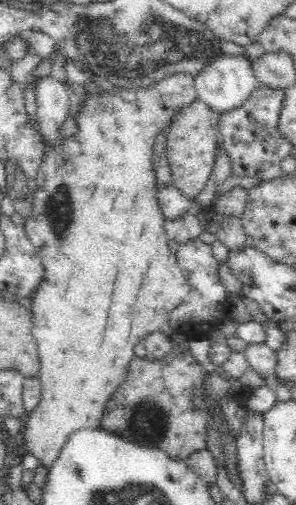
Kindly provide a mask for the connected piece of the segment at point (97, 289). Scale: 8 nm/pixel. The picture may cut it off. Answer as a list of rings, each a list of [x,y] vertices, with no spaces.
[[[174,73],[169,74],[164,80],[152,84],[149,88],[122,90],[116,94],[108,94],[102,91],[94,98],[86,97],[85,106],[81,113],[75,118],[76,123],[80,125],[80,132],[74,138],[66,139],[66,146],[52,148],[47,144],[46,162],[36,175],[35,184],[38,190],[35,190],[34,196],[34,217],[25,224],[25,233],[37,251],[42,265],[46,270],[46,278],[42,282],[37,293],[32,296],[32,310],[34,311],[34,328],[40,332],[34,332],[34,339],[38,340],[40,348],[40,362],[42,363],[42,374],[38,378],[42,387],[42,398],[40,404],[30,411],[30,416],[24,420],[24,428],[21,433],[21,440],[26,448],[27,454],[32,454],[38,465],[42,468],[50,469],[56,460],[62,448],[74,431],[77,430],[98,430],[101,428],[102,418],[106,414],[106,406],[110,398],[120,388],[126,378],[130,361],[135,357],[133,348],[141,343],[144,338],[154,332],[160,332],[166,336],[174,333],[173,327],[169,322],[169,312],[182,302],[182,299],[189,293],[189,284],[186,280],[182,268],[178,265],[175,254],[168,248],[168,238],[164,233],[162,222],[165,217],[160,213],[158,205],[154,199],[154,182],[156,182],[150,166],[150,151],[153,145],[154,133],[163,125],[164,121],[170,120],[181,108],[188,106],[193,100],[197,99],[197,90],[194,86],[194,76],[190,74]]]

